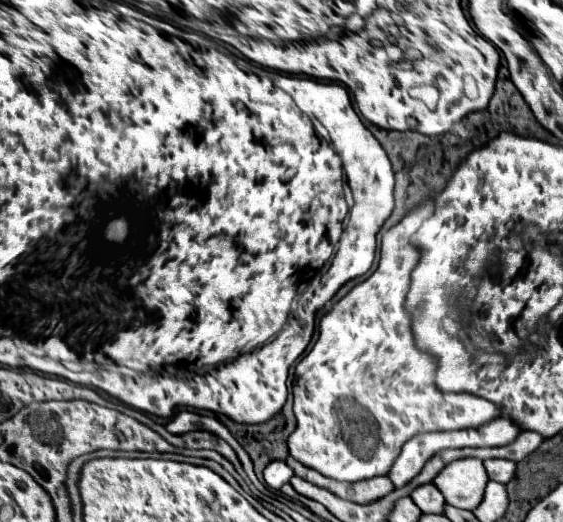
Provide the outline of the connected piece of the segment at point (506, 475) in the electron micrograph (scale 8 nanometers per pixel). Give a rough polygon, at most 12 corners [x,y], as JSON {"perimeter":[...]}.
{"perimeter":[[485,460],[489,480],[507,484],[517,470],[513,460]]}

